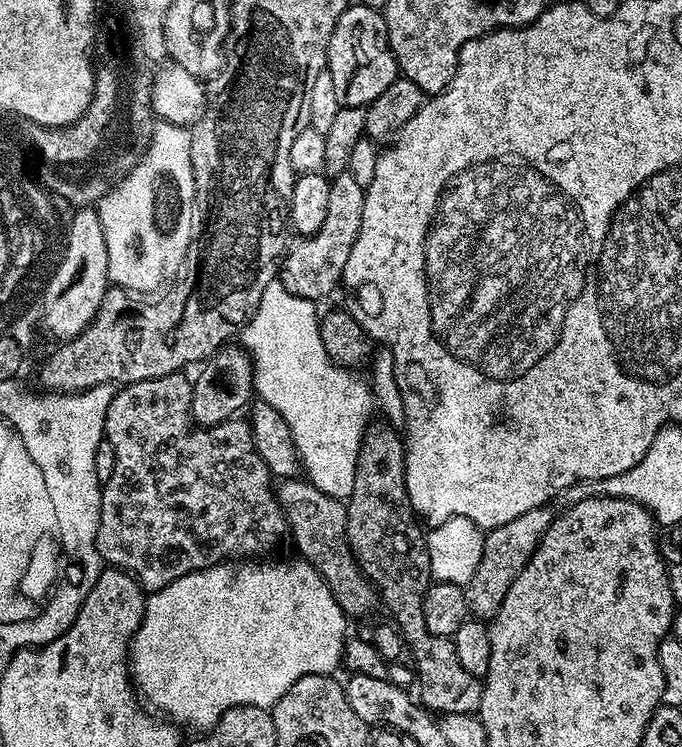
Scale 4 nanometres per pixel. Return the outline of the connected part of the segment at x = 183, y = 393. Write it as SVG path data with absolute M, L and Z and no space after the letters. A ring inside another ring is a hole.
M183 371L171 372L162 378L150 378L146 382L123 385L114 394L114 398L106 410L104 434L110 442L110 446L114 446L116 457L114 458L114 474L110 474L110 478L103 481L100 489L100 522L96 535L96 549L105 565L127 572L129 576L136 579L141 588L149 593L156 592L170 582L203 568L212 568L216 564L232 562L237 558L252 558L255 557L252 556L255 552L268 554L268 551L283 536L284 539L286 536L284 512L280 508L280 503L276 500L273 474L266 466L266 462L262 462L262 458L254 446L252 428L249 426L247 419L233 418L224 420L221 424L214 425L213 428L201 428L192 419L192 380L189 377L184 377L184 375Z

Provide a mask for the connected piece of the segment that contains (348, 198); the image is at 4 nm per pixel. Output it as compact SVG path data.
M348 171L331 177L330 199L326 205L326 219L313 236L306 236L296 241L287 249L278 268L278 280L290 290L290 294L302 296L313 302L320 302L337 287L341 287L346 258L354 250L358 230L362 230L362 206L364 205L365 188L358 186L354 174Z

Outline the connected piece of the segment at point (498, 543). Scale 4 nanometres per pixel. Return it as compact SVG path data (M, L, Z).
M545 506L526 510L526 514L518 514L514 522L506 522L506 526L498 526L485 535L485 550L481 561L468 584L463 585L468 611L473 617L488 622L495 616L506 598L506 590L510 590L514 578L522 570L522 566L526 566L538 542L544 537L544 531L552 524L554 512L550 509L551 507Z

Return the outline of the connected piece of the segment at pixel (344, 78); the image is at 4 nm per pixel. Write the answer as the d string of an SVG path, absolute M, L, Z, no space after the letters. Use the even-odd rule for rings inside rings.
M359 2L349 3L347 10L340 15L334 26L334 34L330 34L328 43L328 63L326 71L334 78L334 94L338 94L338 102L346 108L362 108L374 102L378 94L386 91L386 86L398 78L396 56L388 41L388 27L384 21L383 11L362 6Z

